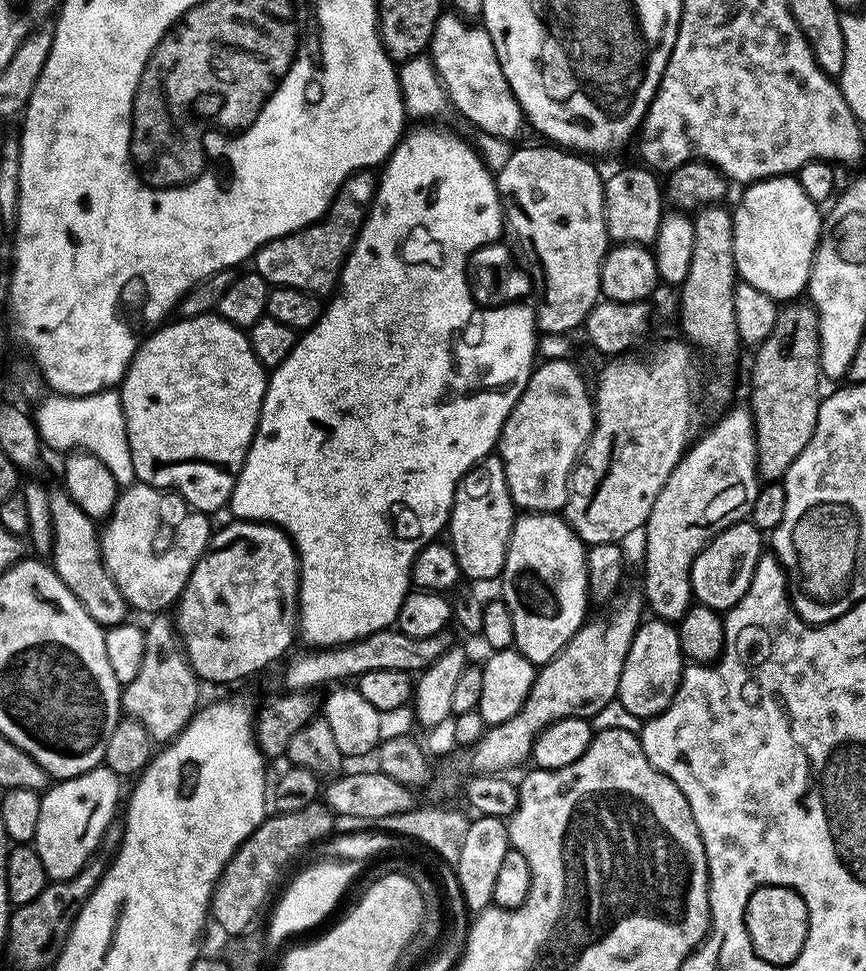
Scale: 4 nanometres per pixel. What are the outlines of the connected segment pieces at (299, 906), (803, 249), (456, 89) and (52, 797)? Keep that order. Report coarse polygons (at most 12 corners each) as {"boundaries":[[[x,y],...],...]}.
{"boundaries":[[[323,860],[300,873],[270,922],[272,947],[320,923],[357,861]],[[795,175],[757,180],[732,212],[739,279],[805,291],[821,209]],[[455,11],[430,55],[449,105],[515,141],[526,117],[488,31]],[[101,766],[41,795],[34,847],[49,881],[96,855],[122,804]]]}

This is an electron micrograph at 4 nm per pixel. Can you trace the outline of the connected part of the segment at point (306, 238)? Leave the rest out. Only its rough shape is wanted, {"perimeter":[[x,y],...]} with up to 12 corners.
{"perimeter":[[377,173],[342,182],[323,218],[256,251],[269,286],[327,297],[376,197]]}

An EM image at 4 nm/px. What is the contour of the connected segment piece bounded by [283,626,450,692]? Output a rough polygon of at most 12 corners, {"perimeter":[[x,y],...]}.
{"perimeter":[[383,628],[287,657],[283,687],[317,690],[370,670],[419,674],[448,651],[447,631]]}

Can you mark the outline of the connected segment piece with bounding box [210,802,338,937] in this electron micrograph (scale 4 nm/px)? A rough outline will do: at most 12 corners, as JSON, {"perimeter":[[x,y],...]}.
{"perimeter":[[317,802],[269,815],[226,862],[210,916],[249,931],[280,871],[331,837]]}

